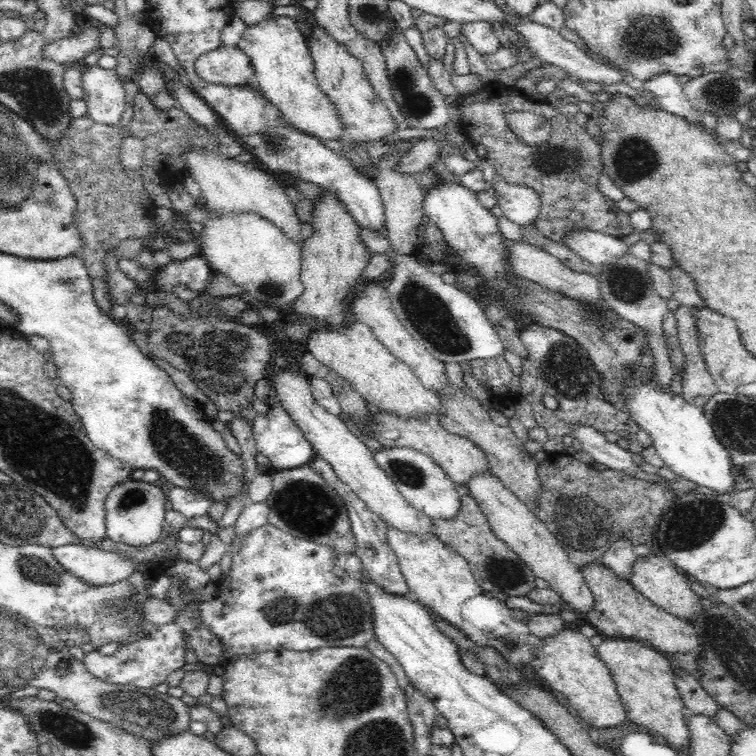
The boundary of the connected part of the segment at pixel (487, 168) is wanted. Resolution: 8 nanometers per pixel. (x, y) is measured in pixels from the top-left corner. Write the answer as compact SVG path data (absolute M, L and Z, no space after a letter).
M474 152L464 156L470 158L474 166L478 166L483 172L487 188L497 198L503 216L519 224L521 228L534 224L541 210L541 200L540 195L533 188L504 182L504 178L500 178L500 175L493 170L492 163L482 159L480 155L476 156Z

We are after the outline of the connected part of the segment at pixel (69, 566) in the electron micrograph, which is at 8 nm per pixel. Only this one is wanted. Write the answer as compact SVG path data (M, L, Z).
M72 541L52 548L52 555L66 575L76 577L89 588L114 586L121 580L137 578L130 558L100 546L84 546Z

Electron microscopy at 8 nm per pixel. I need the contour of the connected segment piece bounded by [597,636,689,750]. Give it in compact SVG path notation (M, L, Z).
M605 636L597 646L597 654L616 683L617 698L628 711L628 720L648 728L654 736L660 734L670 748L678 750L681 745L688 743L689 730L685 726L688 709L680 697L678 687L674 685L671 657L640 641Z

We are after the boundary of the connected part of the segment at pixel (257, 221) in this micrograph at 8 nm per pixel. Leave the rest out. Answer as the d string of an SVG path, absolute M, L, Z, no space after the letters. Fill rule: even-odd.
M237 211L232 213L214 212L210 220L204 224L206 230L200 234L202 257L206 258L214 272L225 274L230 280L240 286L250 298L264 302L266 306L289 306L304 292L301 281L301 246L288 238L282 229L258 216L254 212Z

